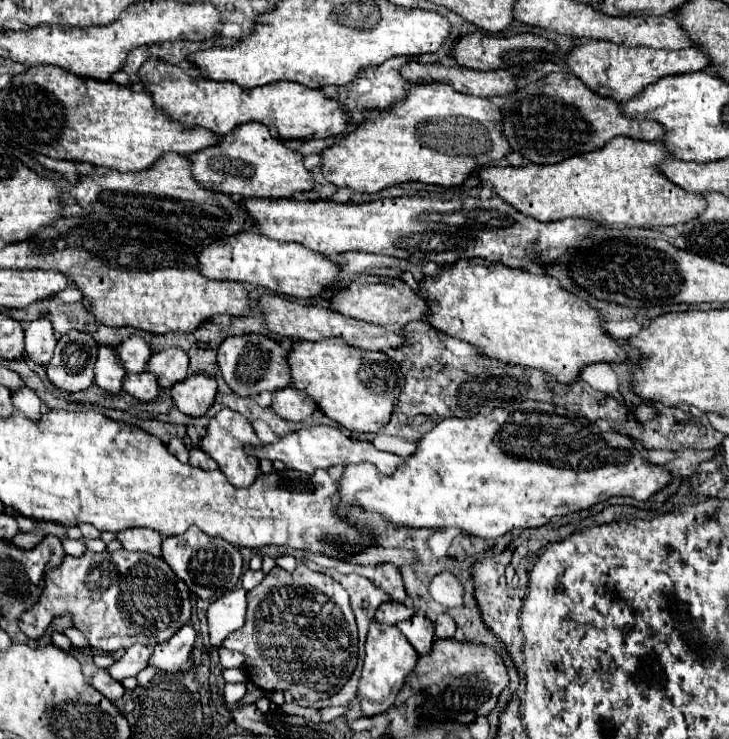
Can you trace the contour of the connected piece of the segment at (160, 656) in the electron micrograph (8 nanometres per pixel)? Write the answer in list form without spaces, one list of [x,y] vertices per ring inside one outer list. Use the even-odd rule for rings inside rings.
[[[185,625],[171,637],[171,641],[163,641],[159,645],[153,645],[151,661],[149,665],[165,671],[165,673],[179,673],[179,671],[189,671],[193,669],[193,653],[195,649],[195,629],[193,625]]]

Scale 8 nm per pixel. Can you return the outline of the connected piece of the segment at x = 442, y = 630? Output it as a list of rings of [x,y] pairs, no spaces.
[[[443,613],[435,621],[435,639],[451,639],[455,633],[455,621]]]

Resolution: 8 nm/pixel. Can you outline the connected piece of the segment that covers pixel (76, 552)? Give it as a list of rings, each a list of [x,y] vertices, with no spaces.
[[[65,539],[65,541],[63,541],[63,549],[65,549],[65,553],[67,553],[67,555],[79,557],[79,555],[83,555],[85,545],[83,545],[83,541],[81,541],[81,539]]]

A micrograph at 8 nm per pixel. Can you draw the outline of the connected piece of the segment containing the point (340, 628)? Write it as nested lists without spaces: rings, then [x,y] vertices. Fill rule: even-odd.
[[[303,563],[293,573],[275,567],[267,573],[261,585],[247,593],[245,625],[227,635],[223,647],[237,649],[245,655],[245,671],[257,687],[265,691],[291,691],[295,701],[313,703],[319,699],[327,699],[347,683],[357,665],[357,625],[347,591],[333,577],[311,571]],[[249,663],[259,667],[251,669]]]

